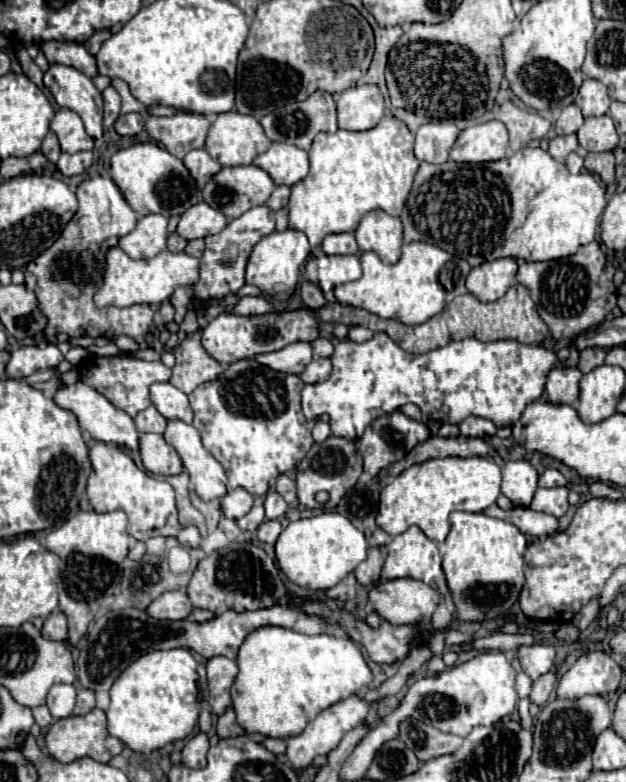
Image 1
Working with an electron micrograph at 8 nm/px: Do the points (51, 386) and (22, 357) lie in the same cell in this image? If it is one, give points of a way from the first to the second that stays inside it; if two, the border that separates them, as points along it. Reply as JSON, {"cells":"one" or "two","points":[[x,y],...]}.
{"cells":"two","points":[[23,379],[27,376],[30,376],[31,374],[34,374],[36,371],[44,369],[53,369],[54,367],[57,367]]}

